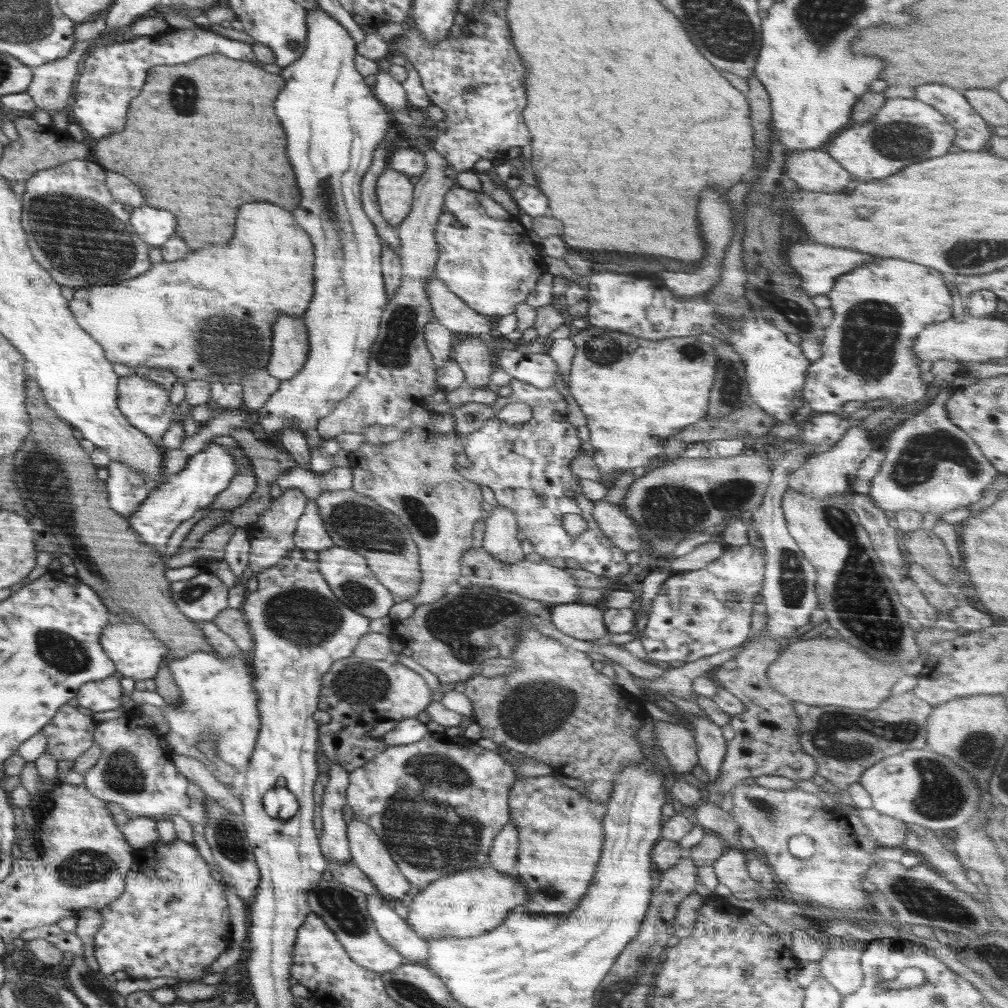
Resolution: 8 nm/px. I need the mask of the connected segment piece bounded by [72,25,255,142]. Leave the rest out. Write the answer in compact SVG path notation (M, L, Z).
M198 25L194 29L168 27L153 36L126 37L122 42L98 46L85 56L81 64L74 86L72 114L87 138L99 142L124 130L133 99L141 94L153 66L174 66L214 54L236 60L255 60L251 44L232 40Z

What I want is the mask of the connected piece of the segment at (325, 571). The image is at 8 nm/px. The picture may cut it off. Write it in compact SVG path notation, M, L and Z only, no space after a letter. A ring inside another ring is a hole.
M336 545L332 546L330 550L318 550L317 553L318 570L326 579L334 596L344 604L344 607L350 608L350 611L356 612L360 616L372 619L384 618L389 614L390 609L395 605L392 599L393 594L378 581L362 555Z

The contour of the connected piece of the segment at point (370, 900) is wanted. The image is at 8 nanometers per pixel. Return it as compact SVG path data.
M382 894L366 895L366 906L379 935L410 963L426 964L427 945L408 925Z

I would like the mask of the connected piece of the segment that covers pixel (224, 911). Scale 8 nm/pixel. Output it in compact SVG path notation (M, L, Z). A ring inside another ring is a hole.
M176 838L169 845L164 845L157 839L150 846L146 847L145 851L141 851L138 854L138 862L133 864L133 868L134 870L128 875L125 891L121 898L114 900L108 907L103 907L100 910L102 917L104 917L104 922L102 922L98 932L94 934L94 958L96 958L96 962L99 964L99 970L106 976L114 974L118 970L124 970L124 972L128 973L129 978L138 980L168 976L168 978L180 978L184 982L200 981L201 978L207 975L206 968L216 961L223 952L226 952L233 943L228 902L220 883L212 877L206 860L200 856L196 846L183 842L179 838Z

